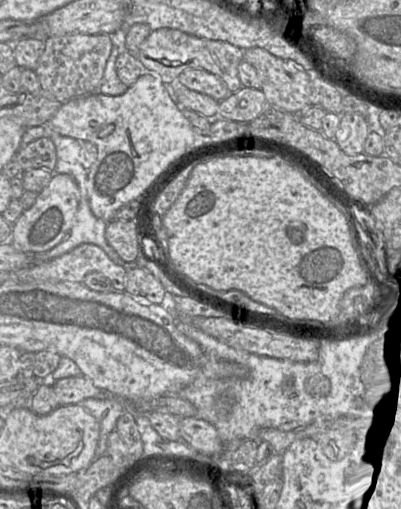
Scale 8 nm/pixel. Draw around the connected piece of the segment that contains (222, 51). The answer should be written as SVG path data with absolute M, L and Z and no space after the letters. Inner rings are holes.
M162 28L152 31L141 43L137 57L145 73L155 73L166 83L176 82L178 76L187 69L203 69L218 76L235 93L242 88L238 76L238 66L244 61L245 50L225 41L199 38L180 30Z

